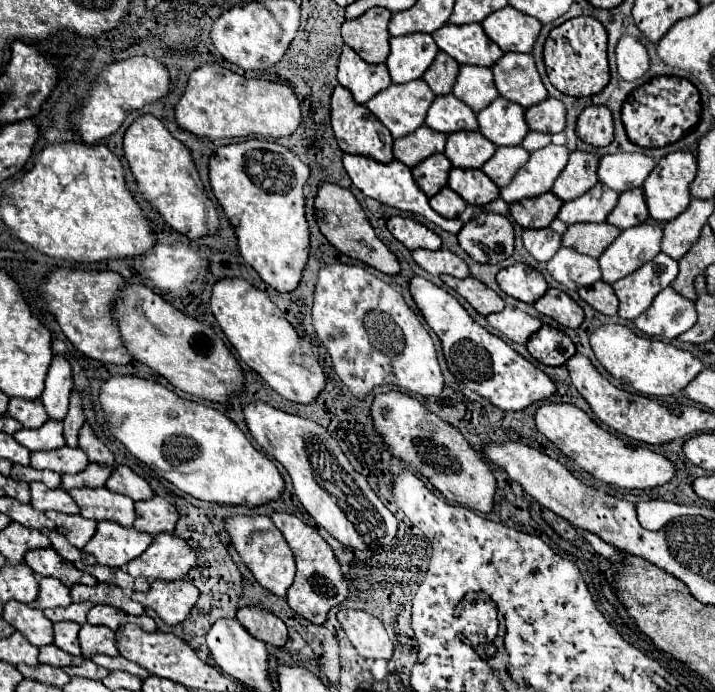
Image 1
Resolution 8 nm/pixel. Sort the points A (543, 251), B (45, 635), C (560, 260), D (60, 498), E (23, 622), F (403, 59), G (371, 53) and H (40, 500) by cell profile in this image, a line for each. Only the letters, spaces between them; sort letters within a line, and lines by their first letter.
A
B E
C
D H
F
G

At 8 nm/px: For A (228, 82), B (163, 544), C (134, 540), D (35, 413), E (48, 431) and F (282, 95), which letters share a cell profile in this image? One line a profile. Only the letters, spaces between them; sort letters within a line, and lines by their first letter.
A F
B
C
D
E

